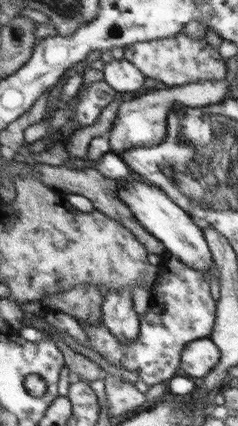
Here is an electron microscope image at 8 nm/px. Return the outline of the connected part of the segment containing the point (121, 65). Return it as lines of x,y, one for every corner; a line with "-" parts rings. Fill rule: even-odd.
126,57
122,60
115,60
106,64
104,71
106,81
117,92
145,92
145,83
148,76

